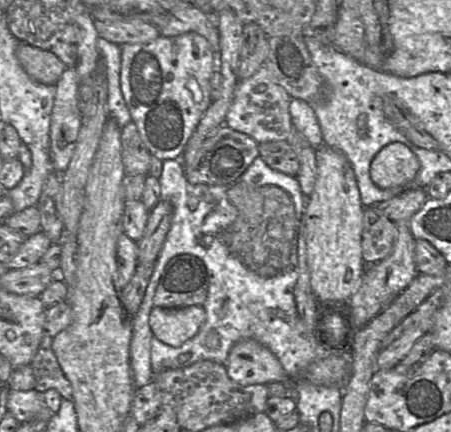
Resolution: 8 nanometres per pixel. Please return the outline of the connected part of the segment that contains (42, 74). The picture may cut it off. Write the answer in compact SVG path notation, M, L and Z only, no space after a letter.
M20 41L17 46L16 57L24 71L34 81L44 85L55 86L67 68L53 53L23 41Z

